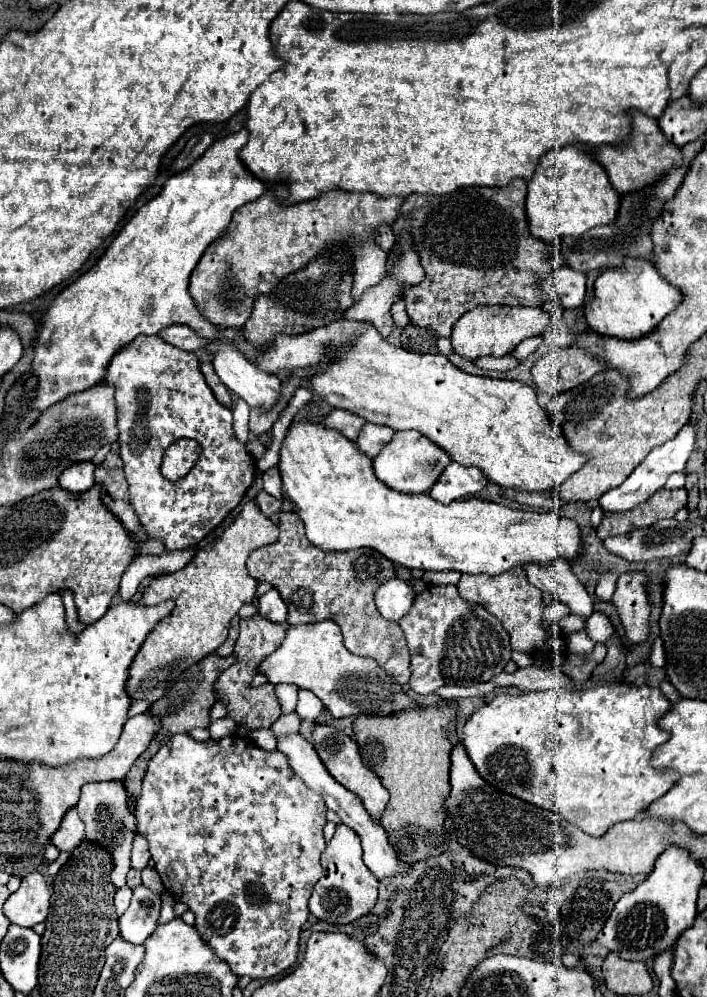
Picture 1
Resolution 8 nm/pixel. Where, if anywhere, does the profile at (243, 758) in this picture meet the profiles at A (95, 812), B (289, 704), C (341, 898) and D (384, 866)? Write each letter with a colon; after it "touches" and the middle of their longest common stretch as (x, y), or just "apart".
A: touches (135, 819)
B: apart
C: touches (319, 878)
D: touches (302, 779)

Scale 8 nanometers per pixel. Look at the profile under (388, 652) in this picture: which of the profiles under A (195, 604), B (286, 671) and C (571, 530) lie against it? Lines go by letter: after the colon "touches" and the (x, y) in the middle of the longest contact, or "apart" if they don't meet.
A: touches (258, 548)
B: touches (349, 650)
C: touches (338, 550)

